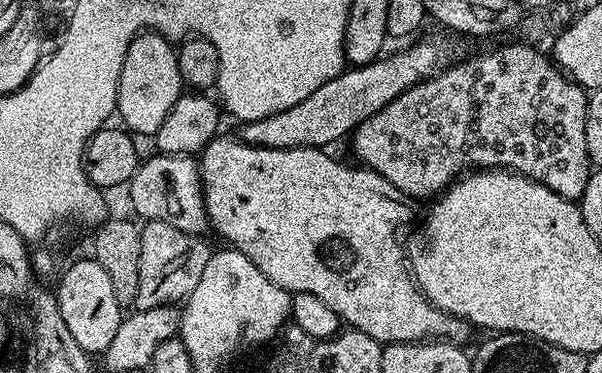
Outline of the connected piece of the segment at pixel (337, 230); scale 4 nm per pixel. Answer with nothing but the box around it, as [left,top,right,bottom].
[200,135,472,343]

